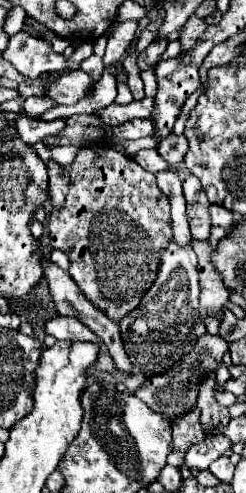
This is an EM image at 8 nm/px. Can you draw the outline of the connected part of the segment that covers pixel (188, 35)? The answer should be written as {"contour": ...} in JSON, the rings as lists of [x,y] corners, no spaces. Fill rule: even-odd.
{"contour":[[[190,16],[188,22],[182,26],[182,34],[178,38],[178,42],[182,44],[182,50],[178,56],[184,56],[188,50],[194,48],[194,44],[198,42],[198,38],[208,30],[208,24],[206,20],[198,18],[198,16]]]}

